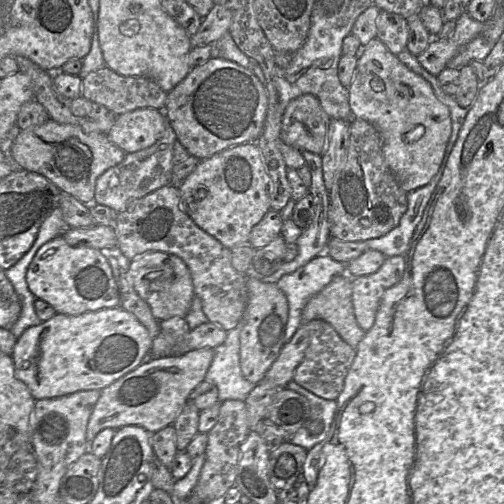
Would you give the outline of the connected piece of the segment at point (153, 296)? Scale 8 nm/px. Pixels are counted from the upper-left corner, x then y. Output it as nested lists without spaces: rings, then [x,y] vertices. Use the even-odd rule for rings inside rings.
[[[147,252],[131,260],[128,271],[129,282],[137,294],[147,302],[159,322],[175,316],[186,316],[195,293],[190,270],[180,257],[166,252]]]

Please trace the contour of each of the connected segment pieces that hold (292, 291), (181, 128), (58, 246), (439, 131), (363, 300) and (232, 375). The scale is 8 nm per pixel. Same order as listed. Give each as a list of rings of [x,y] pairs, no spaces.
[[[323,253],[294,272],[285,274],[278,281],[277,286],[285,294],[289,305],[284,344],[292,339],[302,324],[302,311],[310,298],[327,286],[334,277],[346,272],[347,265]]]
[[[211,57],[200,66],[192,67],[187,76],[169,93],[165,116],[176,133],[177,140],[191,156],[205,160],[230,147],[255,142],[261,135],[268,108],[264,85],[251,69],[220,57]]]
[[[59,235],[45,243],[28,266],[26,281],[36,299],[50,304],[58,314],[70,316],[120,306],[118,286],[114,280],[106,251],[70,246]]]
[[[378,38],[373,39],[367,46],[364,47],[364,52],[357,62],[354,79],[348,88],[350,108],[355,118],[364,119],[374,125],[374,127],[377,129],[382,138],[382,152],[384,158],[389,168],[395,175],[400,187],[408,193],[428,184],[438,172],[452,132],[452,120],[450,110],[436,97],[429,82],[425,80],[422,76],[418,75],[417,73],[410,70],[407,66],[405,66],[399,60],[398,56],[391,53]]]
[[[398,255],[386,257],[379,270],[373,274],[351,277],[354,314],[364,332],[373,326],[385,291],[402,279],[405,269],[405,256]]]
[[[242,322],[227,332],[225,341],[214,348],[214,356],[205,380],[218,388],[219,402],[245,401],[256,386],[242,374],[240,366],[240,332]]]

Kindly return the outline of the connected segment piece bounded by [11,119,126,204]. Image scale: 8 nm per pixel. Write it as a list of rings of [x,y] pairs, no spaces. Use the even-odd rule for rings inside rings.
[[[52,119],[20,130],[11,151],[14,160],[23,169],[45,176],[61,192],[70,194],[83,204],[94,201],[98,177],[107,169],[121,163],[126,155],[110,141],[108,134],[85,132],[76,125],[61,124]]]

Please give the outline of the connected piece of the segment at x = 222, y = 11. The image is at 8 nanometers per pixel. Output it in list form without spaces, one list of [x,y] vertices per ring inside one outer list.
[[[215,4],[210,13],[203,18],[198,31],[190,36],[192,48],[217,42],[229,31],[232,12],[222,5]]]

